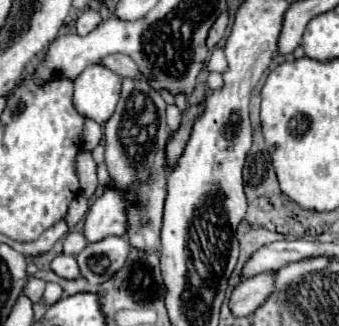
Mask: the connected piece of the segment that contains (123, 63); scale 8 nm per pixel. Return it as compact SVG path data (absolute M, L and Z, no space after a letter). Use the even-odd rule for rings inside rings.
M121 53L109 55L103 59L103 65L121 77L133 77L135 81L151 81L153 79L153 77L145 77L145 73L141 73L137 69L137 63L129 55L121 55Z

